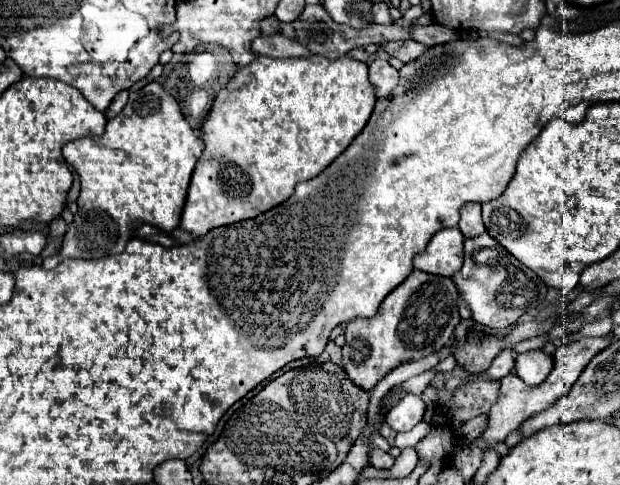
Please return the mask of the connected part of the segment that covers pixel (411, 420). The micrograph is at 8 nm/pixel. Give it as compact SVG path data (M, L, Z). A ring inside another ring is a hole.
M408 394L406 398L402 398L398 402L398 406L394 406L386 414L386 422L396 432L408 432L422 420L424 408L426 408L426 404L422 402L422 398L418 398L414 394Z

